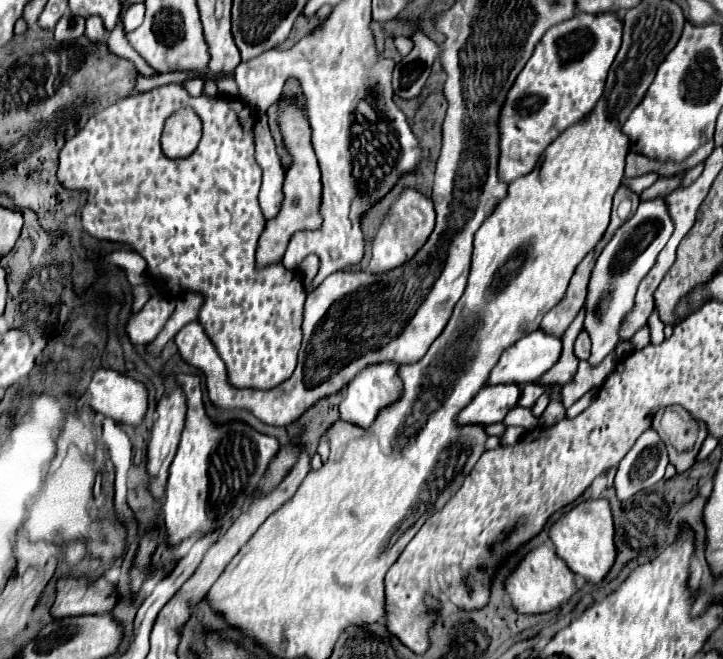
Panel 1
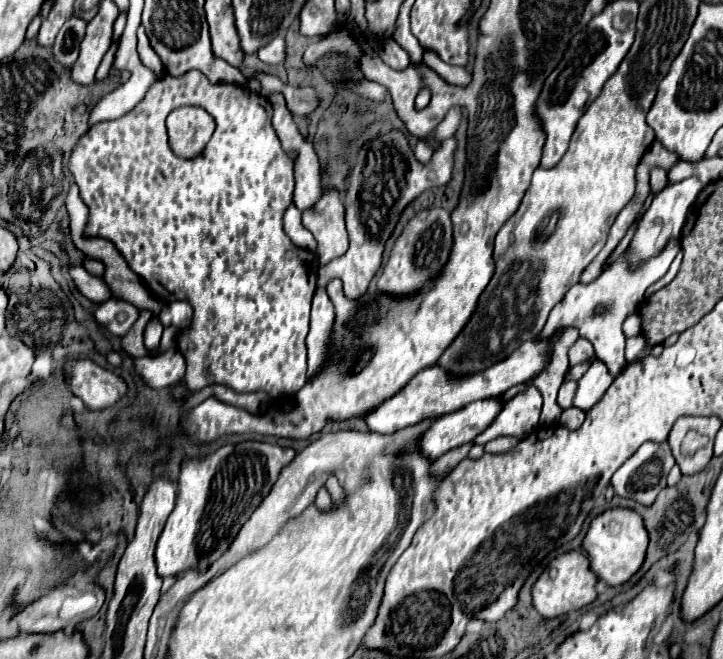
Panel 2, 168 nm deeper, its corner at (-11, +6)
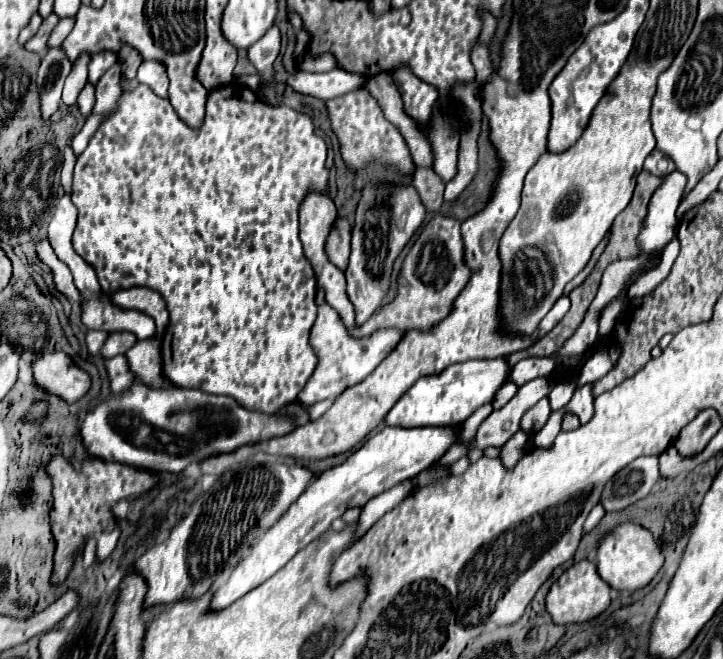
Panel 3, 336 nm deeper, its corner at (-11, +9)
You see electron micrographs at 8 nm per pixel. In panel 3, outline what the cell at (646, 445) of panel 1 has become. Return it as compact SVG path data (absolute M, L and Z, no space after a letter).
M640 457L632 461L628 467L618 471L602 491L600 505L606 513L620 511L640 499L644 499L654 483L660 479L658 457Z

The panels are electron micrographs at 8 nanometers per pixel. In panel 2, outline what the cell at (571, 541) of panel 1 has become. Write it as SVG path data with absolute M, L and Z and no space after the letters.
M610 508L594 516L582 540L582 548L588 552L592 572L608 586L618 586L626 582L640 568L646 556L646 546L648 546L648 534L644 530L642 518L628 508Z

